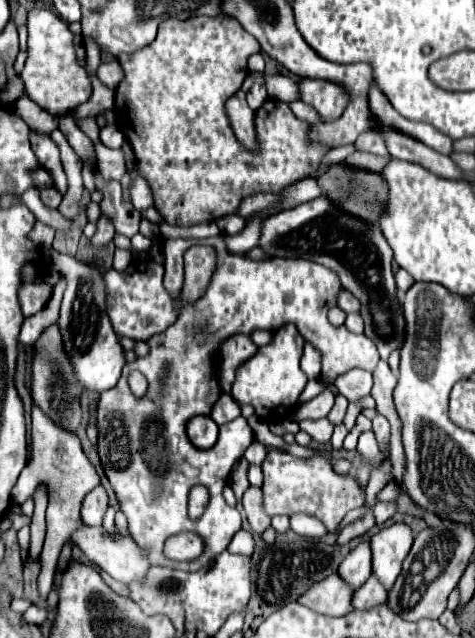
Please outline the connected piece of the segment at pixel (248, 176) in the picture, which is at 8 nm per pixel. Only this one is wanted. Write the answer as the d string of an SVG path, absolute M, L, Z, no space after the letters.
M193 17L189 21L165 19L153 43L141 51L119 55L125 77L115 89L115 111L119 129L125 133L135 153L133 169L127 169L121 179L125 203L131 201L129 187L133 179L143 177L153 191L154 205L164 222L195 225L233 215L247 195L257 191L277 193L281 187L293 183L293 179L303 179L317 171L323 155L329 153L329 147L309 139L311 125L297 119L289 109L289 103L267 99L255 111L257 151L245 149L229 125L225 101L241 87L248 75L247 59L259 50L261 47L255 37L249 35L235 19Z

